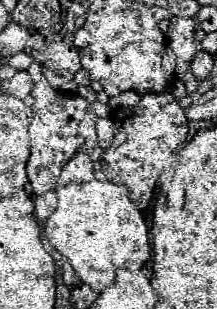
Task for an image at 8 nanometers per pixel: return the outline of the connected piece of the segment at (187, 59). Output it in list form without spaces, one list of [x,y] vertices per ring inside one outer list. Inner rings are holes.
[[[172,18],[170,30],[166,34],[166,46],[176,56],[176,74],[178,76],[182,76],[190,68],[196,52],[200,50],[198,42],[194,38],[194,32],[196,32],[196,24],[192,18]]]

